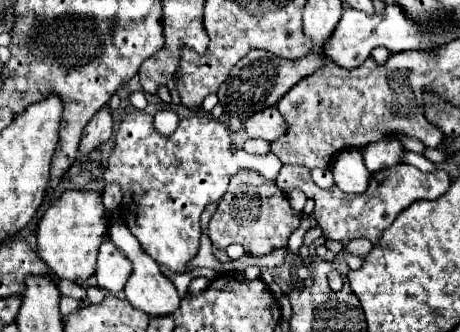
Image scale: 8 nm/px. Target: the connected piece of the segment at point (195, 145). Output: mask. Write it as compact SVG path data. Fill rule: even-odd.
M134 110L126 114L100 182L122 186L126 226L158 264L164 264L174 272L186 270L186 264L200 248L200 214L204 206L208 202L218 202L224 196L228 180L238 168L246 166L258 170L268 180L276 180L282 162L272 152L252 156L244 150L232 152L230 144L228 126L212 120L210 114L184 118L174 136L154 132L154 118L146 112Z

